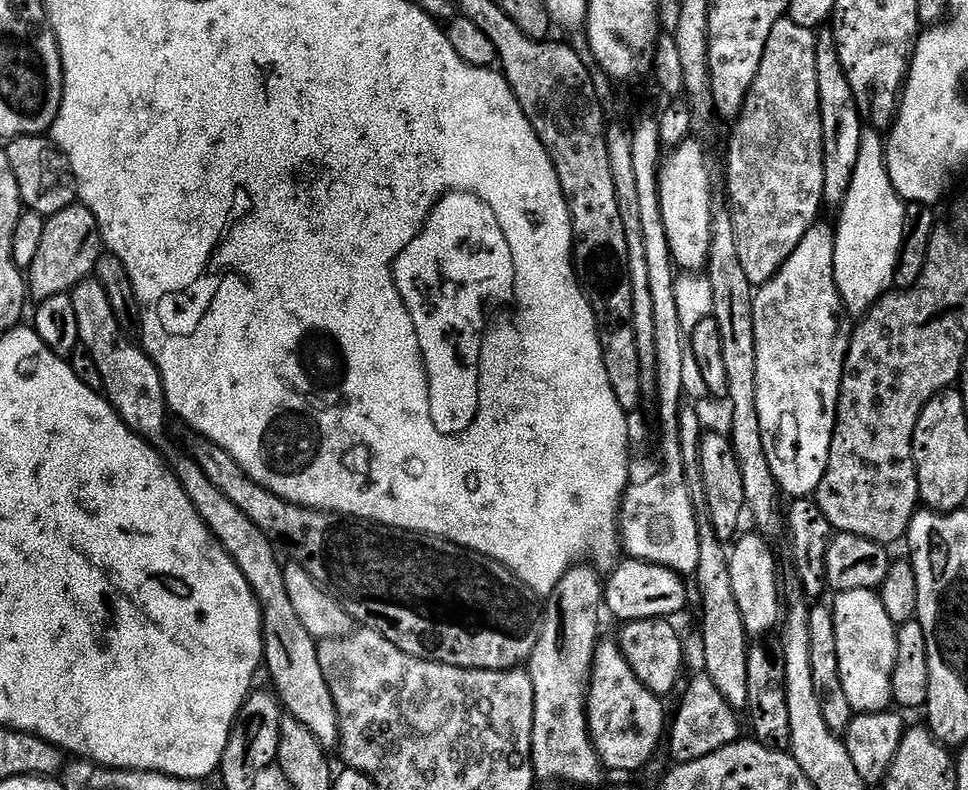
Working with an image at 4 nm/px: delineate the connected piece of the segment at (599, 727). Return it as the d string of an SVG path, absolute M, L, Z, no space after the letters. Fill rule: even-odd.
M601 643L596 649L596 658L592 661L592 679L588 689L588 731L592 734L592 742L596 745L596 751L600 753L601 761L609 769L617 768L620 772L636 772L655 754L660 739L663 736L665 739L665 701L652 693L636 677L636 671L629 664L627 655L622 651L621 645L617 644Z

